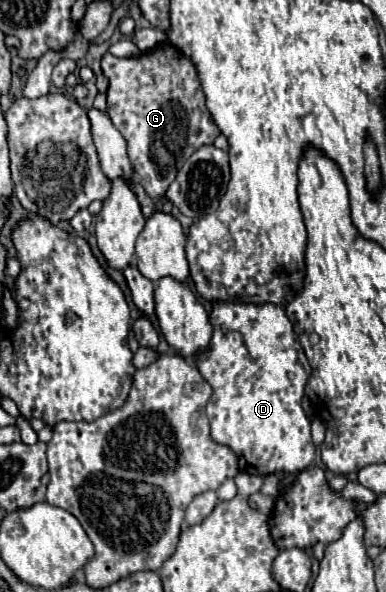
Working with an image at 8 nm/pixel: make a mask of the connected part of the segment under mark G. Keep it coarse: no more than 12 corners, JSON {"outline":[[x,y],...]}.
{"outline":[[173,45],[107,53],[107,115],[153,205],[219,129]]}

